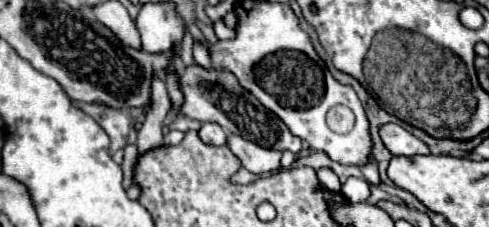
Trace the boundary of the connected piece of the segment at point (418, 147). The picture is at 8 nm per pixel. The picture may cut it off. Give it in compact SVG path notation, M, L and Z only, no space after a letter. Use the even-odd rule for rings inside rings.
M385 124L379 130L385 146L395 154L395 156L415 156L415 154L429 154L429 148L417 140L413 134L403 130L399 124Z

